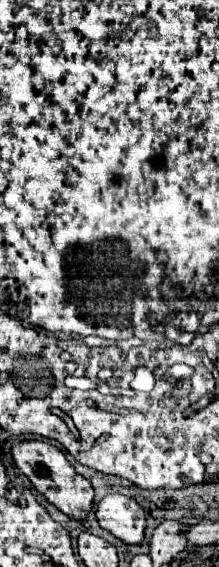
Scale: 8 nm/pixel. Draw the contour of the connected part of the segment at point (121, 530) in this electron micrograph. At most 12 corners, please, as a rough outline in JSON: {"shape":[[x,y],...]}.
{"shape":[[113,493],[97,505],[97,521],[125,543],[141,543],[145,513]]}

